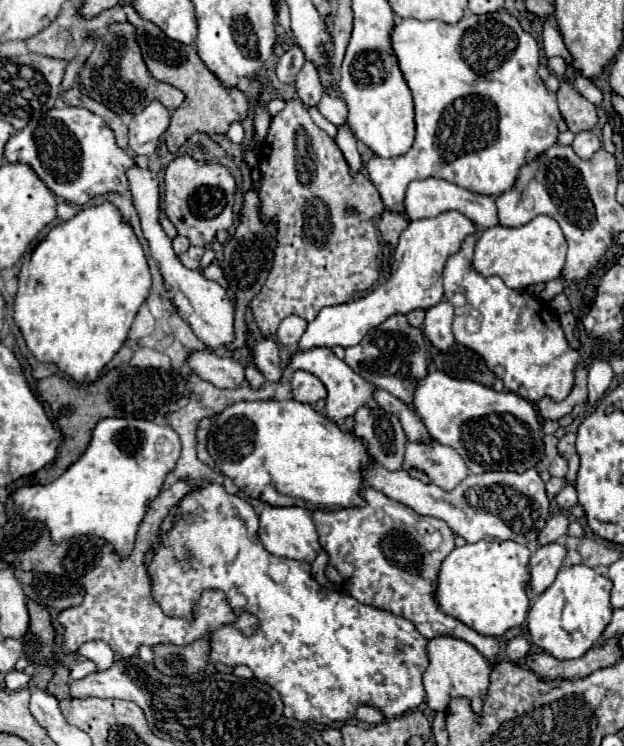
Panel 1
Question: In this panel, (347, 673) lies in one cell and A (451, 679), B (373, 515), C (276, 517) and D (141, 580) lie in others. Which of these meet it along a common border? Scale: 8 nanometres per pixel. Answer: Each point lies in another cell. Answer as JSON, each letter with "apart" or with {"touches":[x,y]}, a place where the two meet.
{"A":{"touches":[425,670]},"B":{"touches":[390,612]},"C":{"touches":[274,554]},"D":{"touches":[192,605]}}

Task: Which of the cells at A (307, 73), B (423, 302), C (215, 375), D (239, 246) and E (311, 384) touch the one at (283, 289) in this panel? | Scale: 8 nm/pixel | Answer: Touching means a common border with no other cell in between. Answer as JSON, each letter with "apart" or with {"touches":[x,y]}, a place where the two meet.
{"A":{"touches":[302,102]},"B":{"touches":[343,302]},"C":"apart","D":{"touches":[272,249]},"E":"apart"}

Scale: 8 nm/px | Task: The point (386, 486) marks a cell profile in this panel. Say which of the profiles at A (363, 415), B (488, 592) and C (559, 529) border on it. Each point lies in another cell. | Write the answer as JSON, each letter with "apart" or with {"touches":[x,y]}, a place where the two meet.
{"A":{"touches":[388,468]},"B":{"touches":[500,540]},"C":{"touches":[542,529]}}

